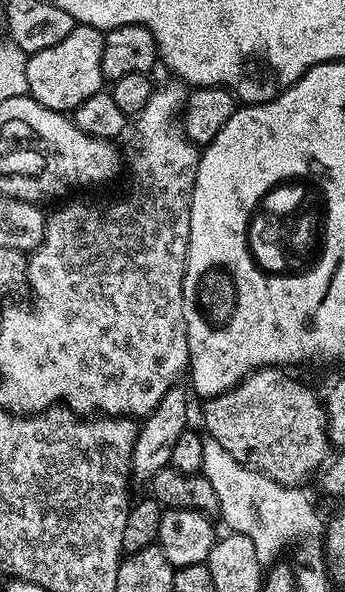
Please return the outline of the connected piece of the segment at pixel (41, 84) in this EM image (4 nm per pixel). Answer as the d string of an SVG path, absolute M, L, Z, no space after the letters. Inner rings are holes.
M77 24L58 46L50 46L50 50L38 50L28 56L26 66L26 82L28 95L38 101L44 108L55 112L71 114L90 94L101 91L106 81L102 74L102 46L104 32L92 28L89 24Z

